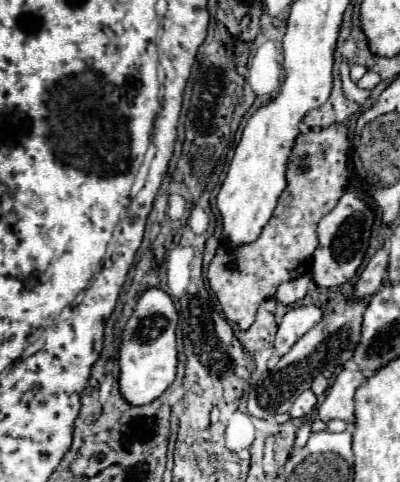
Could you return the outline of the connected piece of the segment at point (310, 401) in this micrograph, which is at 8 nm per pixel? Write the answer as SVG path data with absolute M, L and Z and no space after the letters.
M307 389L293 403L293 411L289 411L289 415L293 419L303 419L303 417L309 417L315 411L315 407L317 407L317 395L311 389Z

